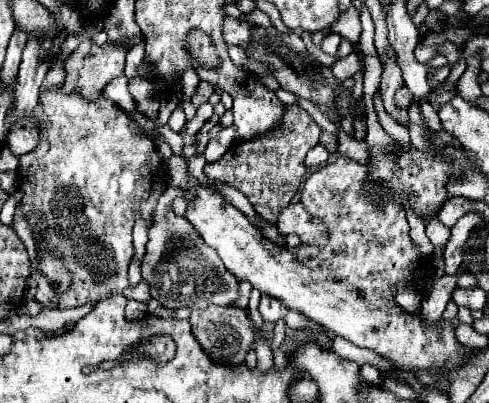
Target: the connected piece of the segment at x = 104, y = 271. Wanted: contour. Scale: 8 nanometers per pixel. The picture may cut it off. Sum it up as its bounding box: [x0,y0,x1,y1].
[20,84,168,308]

